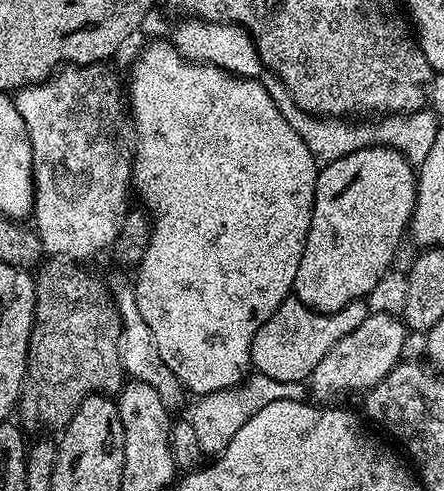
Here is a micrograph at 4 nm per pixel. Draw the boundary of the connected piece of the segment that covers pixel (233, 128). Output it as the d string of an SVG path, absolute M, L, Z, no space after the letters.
M172 42L149 43L141 51L141 56L133 63L133 80L127 83L127 103L131 108L134 124L137 128L137 154L133 157L133 187L141 194L145 202L144 210L151 216L151 232L145 255L141 258L135 282L137 304L147 321L155 342L159 345L159 354L163 361L179 377L186 392L200 397L223 389L240 387L251 371L253 357L251 343L255 333L279 309L284 299L290 298L293 291L295 273L299 273L299 261L303 261L303 249L307 245L307 233L311 229L313 202L319 159L312 155L311 149L287 125L287 117L278 109L277 102L271 97L261 79L243 79L221 67L212 67L209 63L194 63L184 59Z

